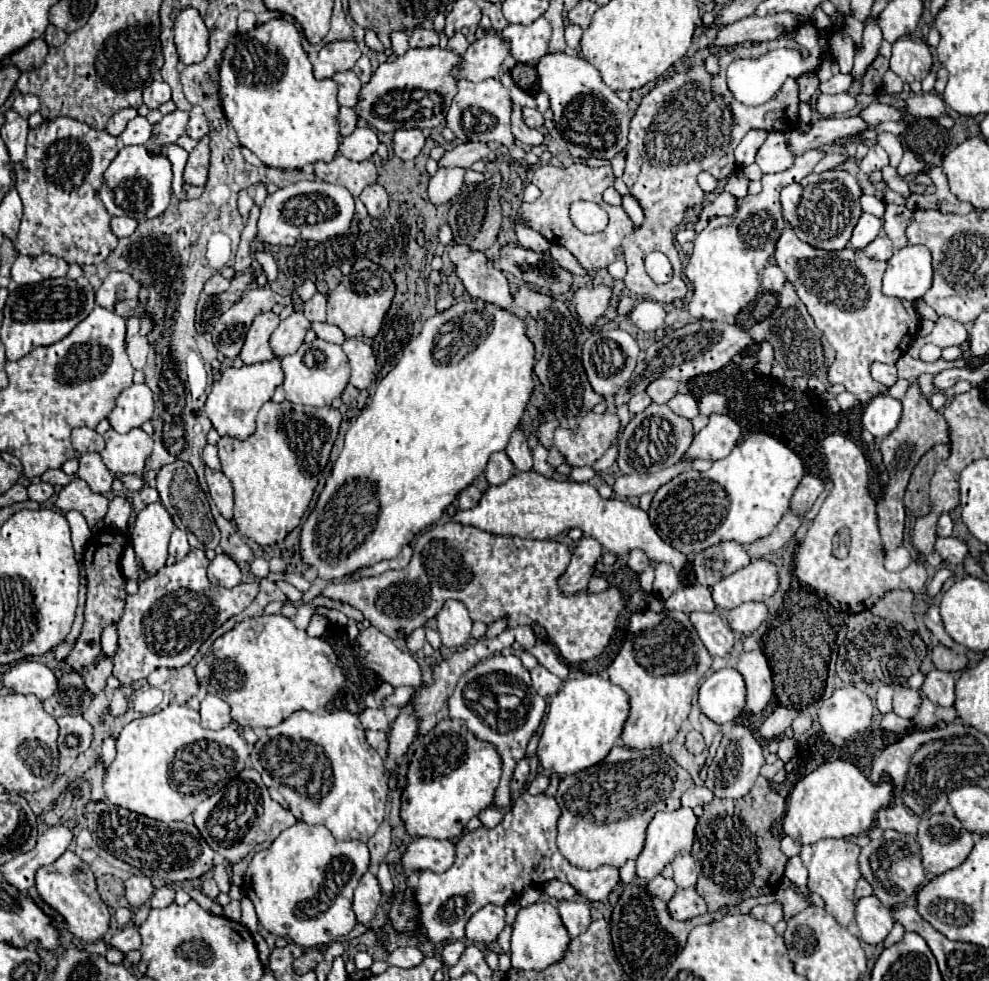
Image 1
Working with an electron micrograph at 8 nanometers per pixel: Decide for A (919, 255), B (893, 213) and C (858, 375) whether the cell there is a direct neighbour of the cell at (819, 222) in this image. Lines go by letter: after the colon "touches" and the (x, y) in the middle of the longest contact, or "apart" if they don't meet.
A: apart
B: apart
C: touches (814, 245)

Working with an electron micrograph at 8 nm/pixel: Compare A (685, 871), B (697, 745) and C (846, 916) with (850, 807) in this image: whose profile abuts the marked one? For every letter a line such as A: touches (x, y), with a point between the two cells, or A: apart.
A: apart
B: apart
C: touches (822, 839)

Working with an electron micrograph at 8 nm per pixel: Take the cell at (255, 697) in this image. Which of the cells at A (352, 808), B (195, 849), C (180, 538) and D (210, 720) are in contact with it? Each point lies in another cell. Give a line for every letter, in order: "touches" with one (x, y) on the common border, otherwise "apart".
A: touches (293, 713)
B: apart
C: apart
D: touches (221, 698)

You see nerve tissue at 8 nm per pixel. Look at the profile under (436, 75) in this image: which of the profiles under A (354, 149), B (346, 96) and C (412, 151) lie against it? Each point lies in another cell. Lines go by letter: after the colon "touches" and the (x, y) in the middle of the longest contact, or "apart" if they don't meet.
A: touches (374, 129)
B: touches (357, 95)
C: touches (408, 129)

